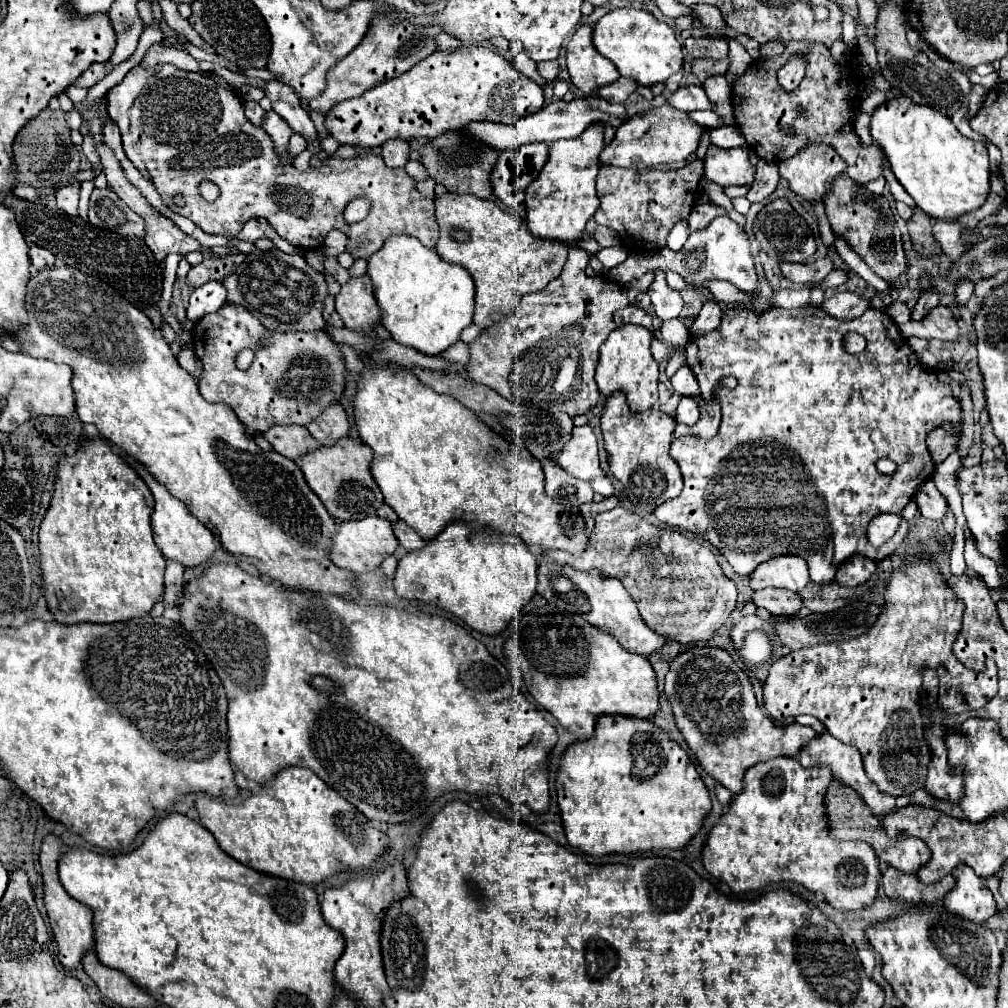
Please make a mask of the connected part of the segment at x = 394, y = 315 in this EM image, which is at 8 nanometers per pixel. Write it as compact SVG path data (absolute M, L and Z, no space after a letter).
M392 235L382 245L382 249L368 259L368 277L374 285L374 297L384 311L382 325L392 333L392 339L406 347L414 347L426 355L438 355L446 351L452 343L456 343L462 329L472 323L474 281L470 273L456 263L444 261L436 251L424 247L418 239L410 235Z

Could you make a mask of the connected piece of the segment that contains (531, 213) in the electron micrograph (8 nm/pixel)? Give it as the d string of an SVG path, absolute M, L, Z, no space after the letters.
M590 125L582 137L574 141L556 141L548 147L548 161L538 177L526 189L528 227L534 235L574 243L580 239L584 225L592 219L600 201L596 197L596 175L600 169L600 153L604 149L604 125Z

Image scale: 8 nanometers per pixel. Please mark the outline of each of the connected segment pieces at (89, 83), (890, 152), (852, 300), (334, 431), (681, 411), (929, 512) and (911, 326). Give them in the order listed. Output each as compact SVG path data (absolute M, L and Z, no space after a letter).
M94 63L94 65L90 65L90 67L74 81L74 85L76 85L76 87L94 87L102 77L104 77L104 65L102 65L102 63Z
M900 95L876 107L870 121L870 135L882 149L898 183L934 219L956 221L960 215L978 209L990 193L988 151L964 137L954 123L930 105L918 105Z
M848 291L836 293L822 303L822 309L828 315L832 315L836 319L848 319L848 321L858 319L868 307L870 307L868 299L864 299L858 293L848 293Z
M332 405L320 417L316 417L306 429L316 441L320 441L320 445L332 447L334 443L338 443L338 439L348 437L350 423L342 405Z
M682 397L676 411L676 423L694 425L700 418L698 403L694 397Z
M932 479L918 485L918 489L914 491L914 499L916 499L918 511L922 517L928 517L934 521L944 519L948 505L946 505L946 499L942 497L942 493L936 489Z
M936 307L930 311L930 315L918 323L918 321L908 321L906 325L900 327L900 335L904 339L916 335L922 339L940 339L940 341L956 341L960 337L958 323L954 319L954 313L948 307Z

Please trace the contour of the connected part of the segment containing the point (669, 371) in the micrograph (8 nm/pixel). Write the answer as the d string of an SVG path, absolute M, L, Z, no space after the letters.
M682 345L680 351L678 351L678 355L674 355L674 357L668 361L668 365L666 365L666 375L672 377L682 365L686 365L686 345Z

